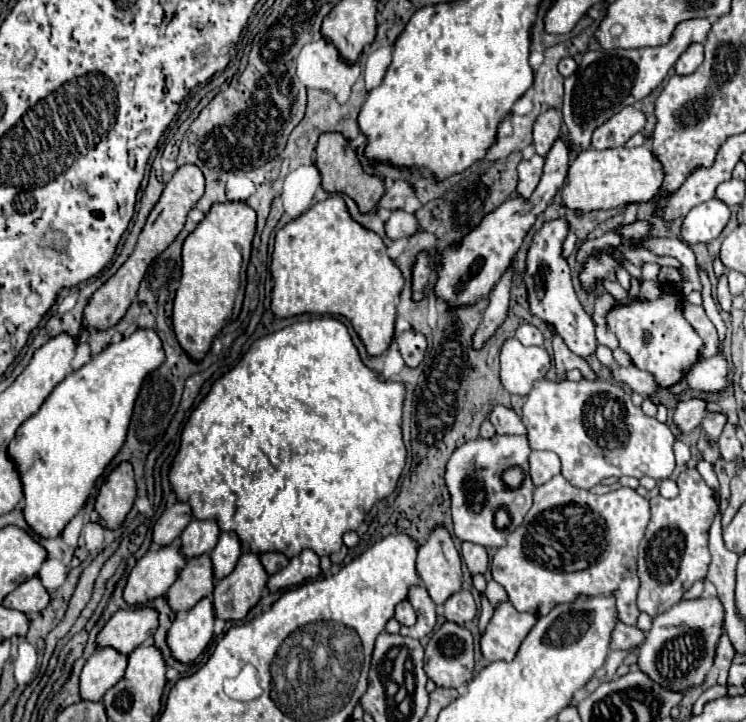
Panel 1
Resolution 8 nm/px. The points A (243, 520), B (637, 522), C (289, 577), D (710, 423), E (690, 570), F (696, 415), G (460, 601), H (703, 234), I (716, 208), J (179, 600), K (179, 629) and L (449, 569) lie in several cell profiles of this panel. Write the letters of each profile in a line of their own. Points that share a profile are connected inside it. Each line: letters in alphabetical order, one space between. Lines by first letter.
A
B
C
D
E
F
G
H I
J
K
L

